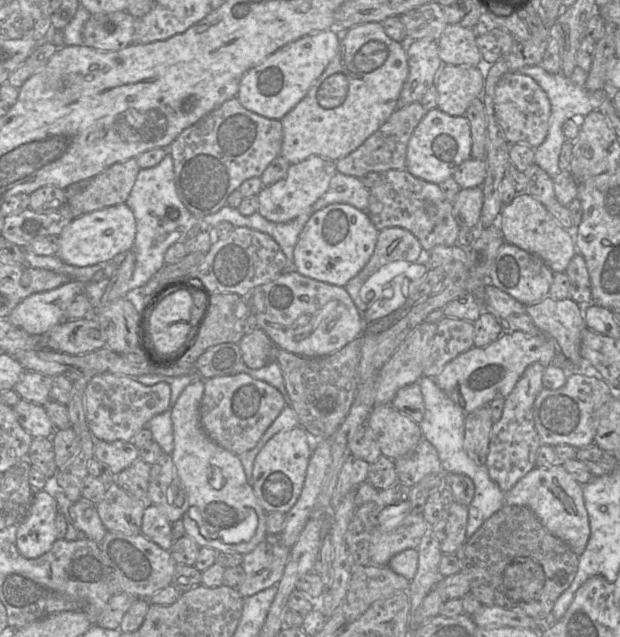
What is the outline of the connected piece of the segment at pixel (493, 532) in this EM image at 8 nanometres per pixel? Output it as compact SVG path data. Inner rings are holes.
M504 504L503 507L490 516L479 528L478 530L466 540L462 547L455 553L462 563L462 573L465 573L470 581L470 594L476 598L484 606L498 606L503 609L513 609L519 608L523 610L528 616L534 619L542 619L545 616L551 614L552 609L556 600L559 596L569 588L572 581L574 580L578 566L579 566L579 556L576 555L572 549L561 539L551 534L539 521L535 513L526 506L520 505L507 505ZM516 558L532 558L533 561L527 561L525 563L514 563L511 564Z

